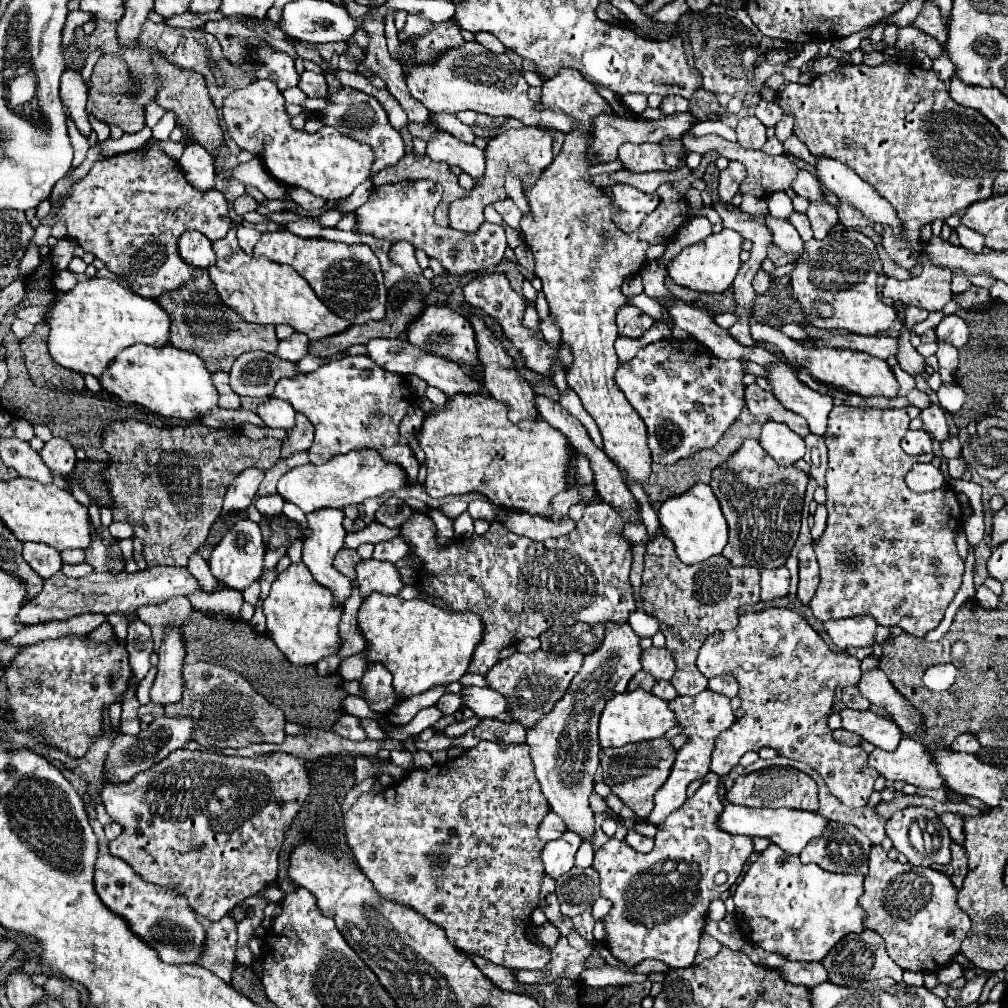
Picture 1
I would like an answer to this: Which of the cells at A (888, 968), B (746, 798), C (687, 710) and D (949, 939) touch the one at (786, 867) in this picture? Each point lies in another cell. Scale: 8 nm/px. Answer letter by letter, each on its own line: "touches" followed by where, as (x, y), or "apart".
A: touches (840, 939)
B: apart
C: apart
D: touches (860, 905)

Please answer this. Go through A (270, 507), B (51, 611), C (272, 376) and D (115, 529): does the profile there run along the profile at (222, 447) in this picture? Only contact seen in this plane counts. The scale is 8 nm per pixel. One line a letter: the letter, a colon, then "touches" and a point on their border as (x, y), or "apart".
A: apart
B: touches (168, 565)
C: apart
D: touches (127, 523)

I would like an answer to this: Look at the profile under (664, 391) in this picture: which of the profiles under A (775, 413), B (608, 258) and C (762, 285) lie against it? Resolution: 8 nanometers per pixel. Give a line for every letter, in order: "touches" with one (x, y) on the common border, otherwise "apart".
A: touches (744, 395)
B: touches (635, 411)
C: apart

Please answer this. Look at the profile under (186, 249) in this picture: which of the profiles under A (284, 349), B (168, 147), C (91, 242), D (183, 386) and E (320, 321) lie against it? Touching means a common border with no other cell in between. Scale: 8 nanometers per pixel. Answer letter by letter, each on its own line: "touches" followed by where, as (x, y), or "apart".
A: apart
B: apart
C: touches (179, 252)
D: apart
E: touches (215, 256)

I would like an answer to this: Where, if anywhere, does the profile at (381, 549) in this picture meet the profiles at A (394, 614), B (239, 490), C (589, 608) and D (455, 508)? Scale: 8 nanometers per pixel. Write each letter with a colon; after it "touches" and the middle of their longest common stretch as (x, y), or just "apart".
A: apart
B: apart
C: touches (407, 543)
D: apart

